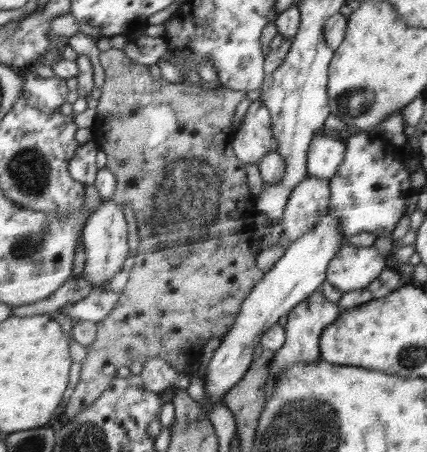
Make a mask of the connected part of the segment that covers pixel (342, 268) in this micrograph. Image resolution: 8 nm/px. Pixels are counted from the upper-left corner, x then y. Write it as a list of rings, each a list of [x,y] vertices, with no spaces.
[[[343,243],[329,264],[327,280],[342,292],[352,292],[375,281],[383,269],[385,259],[373,246]]]

